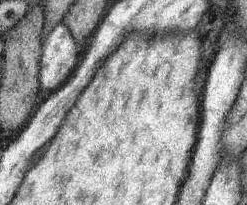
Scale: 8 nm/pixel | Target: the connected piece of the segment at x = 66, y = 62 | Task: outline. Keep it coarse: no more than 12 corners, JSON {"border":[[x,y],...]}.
{"border":[[62,22],[43,35],[38,81],[44,95],[78,65]]}

